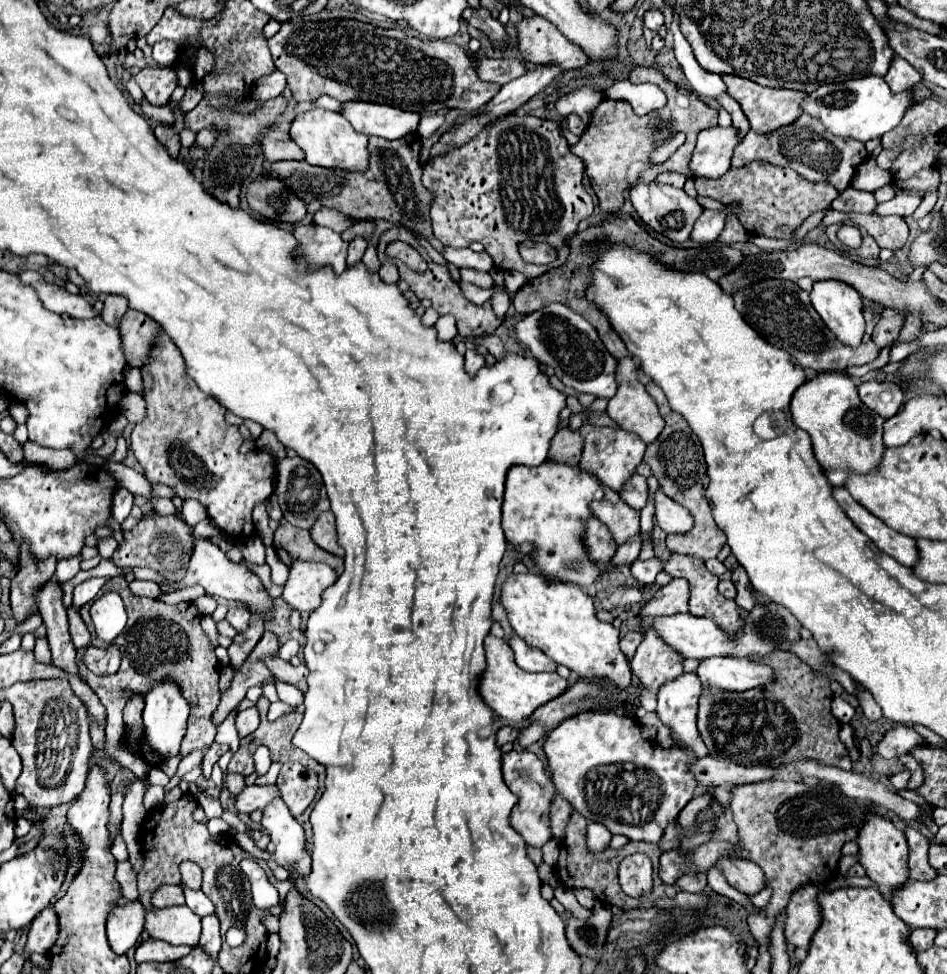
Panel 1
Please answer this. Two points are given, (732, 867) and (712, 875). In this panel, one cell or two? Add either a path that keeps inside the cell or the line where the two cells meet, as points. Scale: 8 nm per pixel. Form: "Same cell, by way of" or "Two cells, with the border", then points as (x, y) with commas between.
Two cells, with the border (722, 872), (727, 882), (733, 888), (748, 896)

